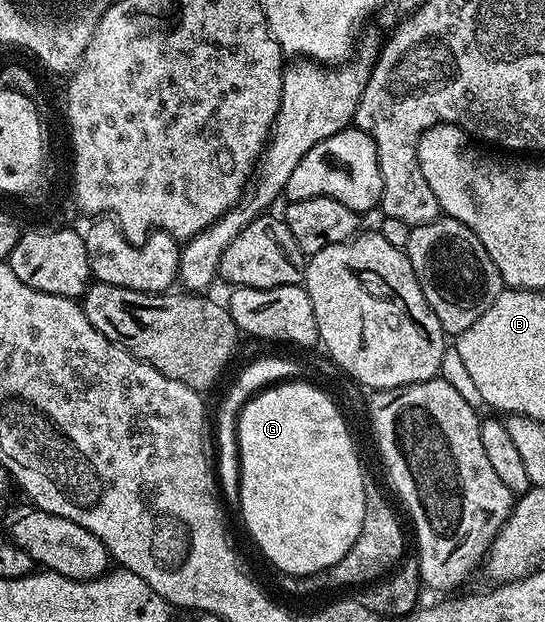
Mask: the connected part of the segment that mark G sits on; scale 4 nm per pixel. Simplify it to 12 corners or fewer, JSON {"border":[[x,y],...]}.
{"border":[[306,380],[237,420],[239,514],[282,575],[363,528],[362,455]]}

